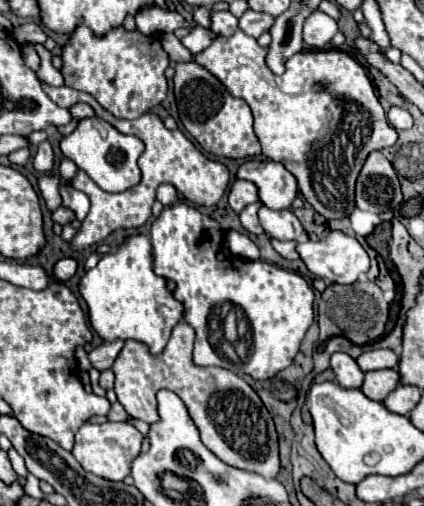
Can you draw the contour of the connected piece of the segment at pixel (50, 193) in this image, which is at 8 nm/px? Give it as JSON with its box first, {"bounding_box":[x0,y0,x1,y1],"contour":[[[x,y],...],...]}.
{"bounding_box":[37,174,61,210],"contour":[[[45,174],[37,180],[37,186],[41,190],[41,196],[45,200],[45,206],[49,210],[57,210],[61,206],[61,194],[59,194],[59,186],[61,186],[61,178],[53,176],[53,174]]]}

